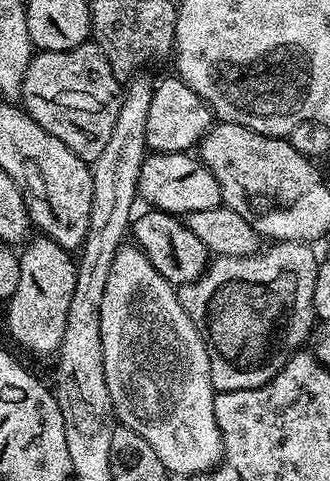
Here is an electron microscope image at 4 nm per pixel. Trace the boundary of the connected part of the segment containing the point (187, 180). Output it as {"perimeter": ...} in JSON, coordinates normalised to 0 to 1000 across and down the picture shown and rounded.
{"perimeter":[[[458,316],[430,341],[418,399],[427,416],[436,414],[455,424],[445,428],[530,447],[561,447],[582,439],[630,439],[630,430],[673,424],[667,380],[655,380],[655,364],[642,364],[642,356],[630,356],[621,339],[573,316]]]}

